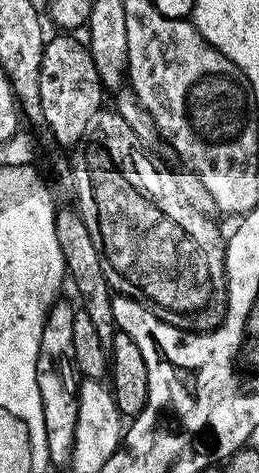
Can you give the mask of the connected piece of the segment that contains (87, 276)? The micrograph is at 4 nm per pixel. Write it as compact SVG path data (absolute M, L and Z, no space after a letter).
M76 207L57 208L55 222L55 238L59 238L59 250L63 250L65 259L65 270L68 279L73 280L77 292L81 295L80 307L95 322L95 331L103 341L105 349L113 347L113 333L115 325L113 322L113 297L107 278L103 278L103 266L99 266L99 250L95 250L95 242L91 242L91 230L83 222L80 211Z

